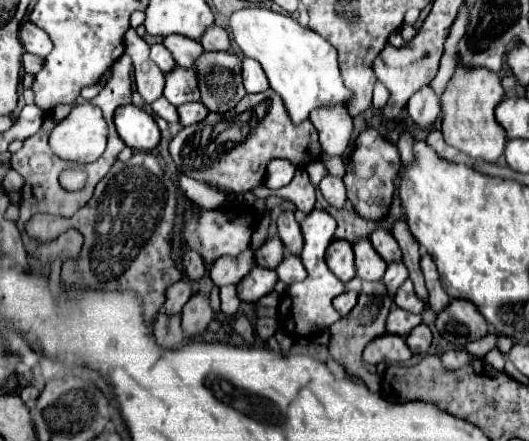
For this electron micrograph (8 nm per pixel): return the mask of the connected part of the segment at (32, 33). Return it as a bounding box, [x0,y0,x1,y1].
[19,22,53,58]

